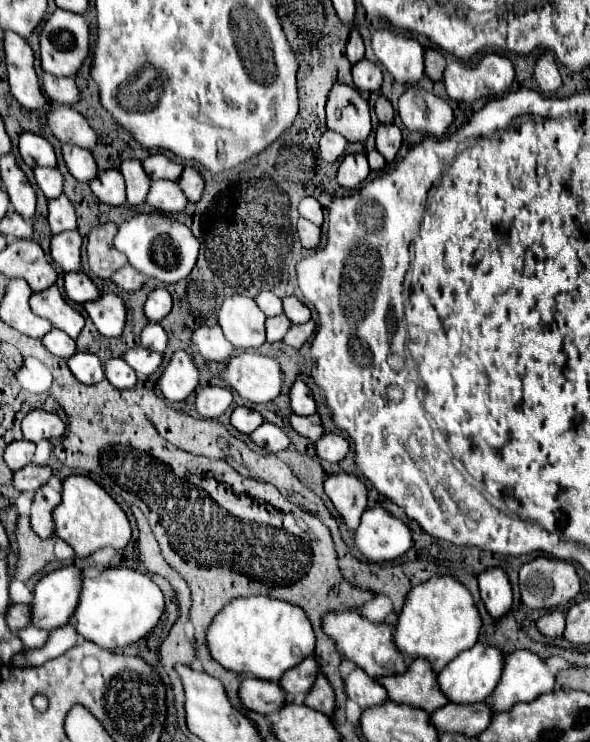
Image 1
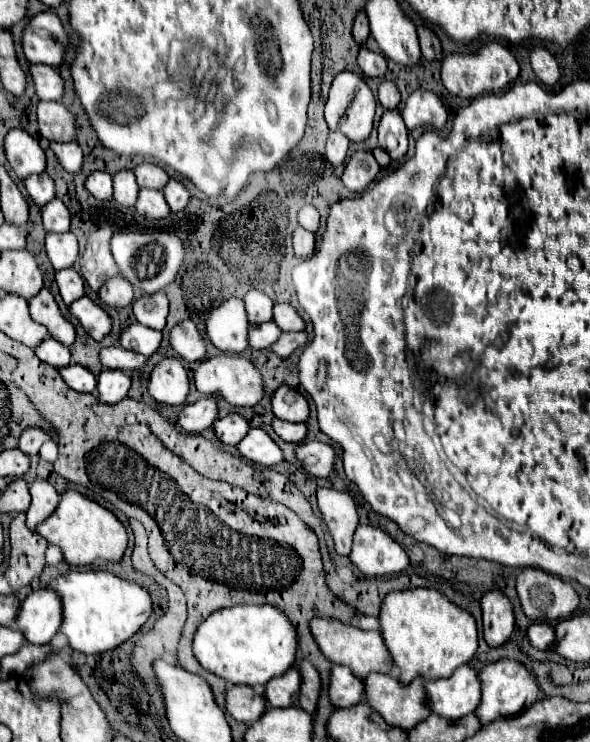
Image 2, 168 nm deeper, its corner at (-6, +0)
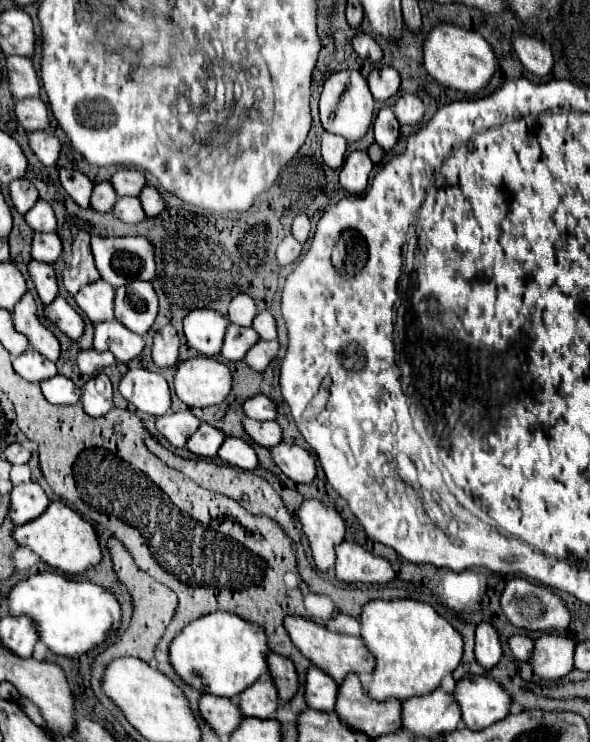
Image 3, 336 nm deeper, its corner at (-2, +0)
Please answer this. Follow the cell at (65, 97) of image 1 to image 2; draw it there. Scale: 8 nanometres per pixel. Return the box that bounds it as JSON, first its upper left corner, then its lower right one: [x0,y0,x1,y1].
[28,63,64,101]

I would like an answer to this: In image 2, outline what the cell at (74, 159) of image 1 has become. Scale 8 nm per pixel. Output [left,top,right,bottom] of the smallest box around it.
[50,141,82,173]

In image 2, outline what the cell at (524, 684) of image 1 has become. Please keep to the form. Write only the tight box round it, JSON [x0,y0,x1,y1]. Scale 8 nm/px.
[474,659,540,725]

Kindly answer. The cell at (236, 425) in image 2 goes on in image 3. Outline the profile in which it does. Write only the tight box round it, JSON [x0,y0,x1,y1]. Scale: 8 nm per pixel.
[186,423,226,457]

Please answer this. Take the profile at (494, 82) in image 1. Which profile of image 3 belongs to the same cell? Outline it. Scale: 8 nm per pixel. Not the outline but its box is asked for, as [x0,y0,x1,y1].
[424,25,498,93]

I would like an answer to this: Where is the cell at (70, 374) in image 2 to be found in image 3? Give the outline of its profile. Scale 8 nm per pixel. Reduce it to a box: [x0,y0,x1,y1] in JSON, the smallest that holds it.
[42,375,82,405]

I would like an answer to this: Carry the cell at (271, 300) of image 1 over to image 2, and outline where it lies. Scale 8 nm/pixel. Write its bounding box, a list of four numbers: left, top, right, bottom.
[244,289,272,325]

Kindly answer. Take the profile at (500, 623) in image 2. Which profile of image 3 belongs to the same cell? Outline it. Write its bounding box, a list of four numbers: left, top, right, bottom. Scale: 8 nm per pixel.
[476,621,502,669]

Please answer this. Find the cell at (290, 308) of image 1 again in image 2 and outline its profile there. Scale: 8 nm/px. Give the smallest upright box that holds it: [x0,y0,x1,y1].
[272,303,304,331]

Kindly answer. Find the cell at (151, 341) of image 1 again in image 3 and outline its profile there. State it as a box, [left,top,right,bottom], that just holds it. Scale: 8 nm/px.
[94,319,146,363]

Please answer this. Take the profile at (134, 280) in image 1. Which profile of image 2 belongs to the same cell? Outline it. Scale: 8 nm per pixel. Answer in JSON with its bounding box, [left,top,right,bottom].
[98,275,134,309]

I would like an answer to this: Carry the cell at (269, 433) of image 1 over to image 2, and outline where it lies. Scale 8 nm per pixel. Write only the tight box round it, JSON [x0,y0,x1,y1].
[236,427,282,467]

